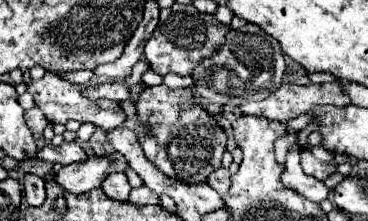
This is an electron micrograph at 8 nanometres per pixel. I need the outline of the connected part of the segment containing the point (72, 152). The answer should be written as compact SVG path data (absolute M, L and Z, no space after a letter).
M63 141L59 147L49 143L39 151L39 159L45 159L49 163L59 163L59 165L71 165L71 163L87 161L87 151L75 141L71 143Z

